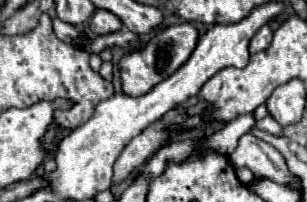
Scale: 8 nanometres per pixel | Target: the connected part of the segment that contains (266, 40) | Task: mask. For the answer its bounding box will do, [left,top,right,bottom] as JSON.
[248,25,272,53]

